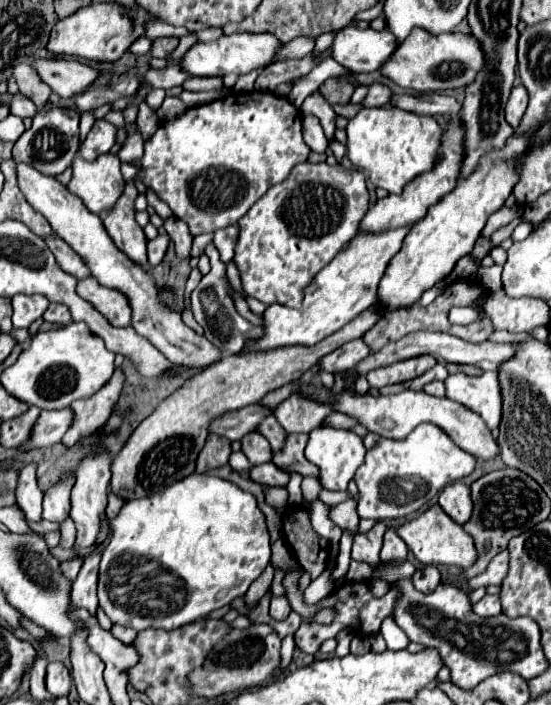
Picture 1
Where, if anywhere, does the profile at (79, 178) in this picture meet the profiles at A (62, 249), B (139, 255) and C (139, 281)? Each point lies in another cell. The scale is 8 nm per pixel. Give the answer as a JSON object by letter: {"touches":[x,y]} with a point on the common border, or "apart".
{"A":"apart","B":{"touches":[115,202]},"C":{"touches":[81,200]}}

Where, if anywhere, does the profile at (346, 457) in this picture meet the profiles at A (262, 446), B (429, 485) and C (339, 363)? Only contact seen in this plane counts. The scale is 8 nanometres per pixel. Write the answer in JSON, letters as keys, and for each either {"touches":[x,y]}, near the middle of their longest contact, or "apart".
{"A":"apart","B":{"touches":[360,465]},"C":"apart"}

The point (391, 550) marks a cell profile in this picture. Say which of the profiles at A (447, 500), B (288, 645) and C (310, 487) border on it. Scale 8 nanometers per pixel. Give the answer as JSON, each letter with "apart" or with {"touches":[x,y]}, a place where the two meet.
{"A":"apart","B":"apart","C":"apart"}

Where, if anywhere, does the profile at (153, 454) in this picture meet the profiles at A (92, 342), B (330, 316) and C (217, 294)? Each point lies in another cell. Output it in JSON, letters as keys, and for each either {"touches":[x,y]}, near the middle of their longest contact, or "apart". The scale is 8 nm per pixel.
{"A":"apart","B":{"touches":[304,345]},"C":{"touches":[231,353]}}

